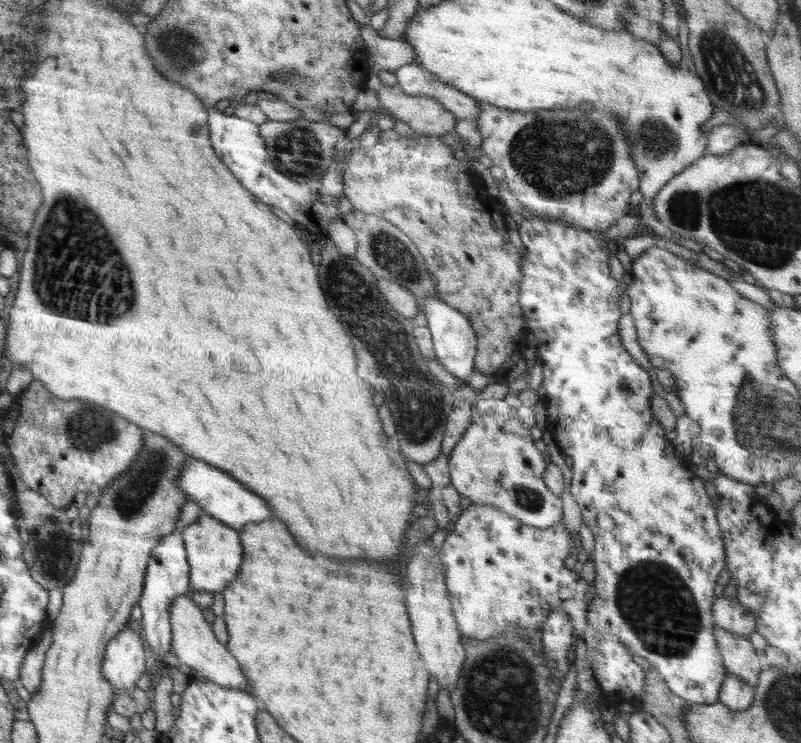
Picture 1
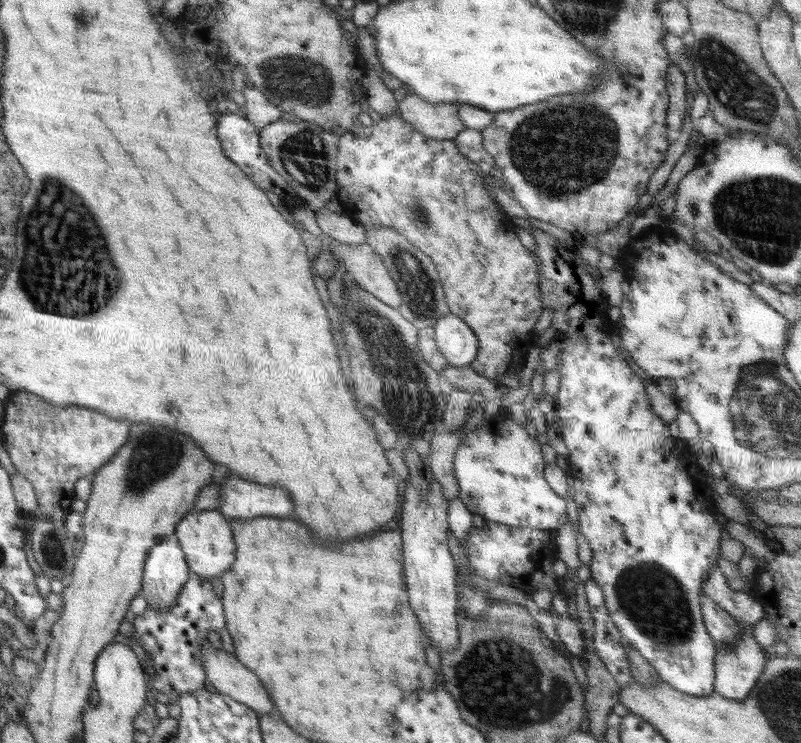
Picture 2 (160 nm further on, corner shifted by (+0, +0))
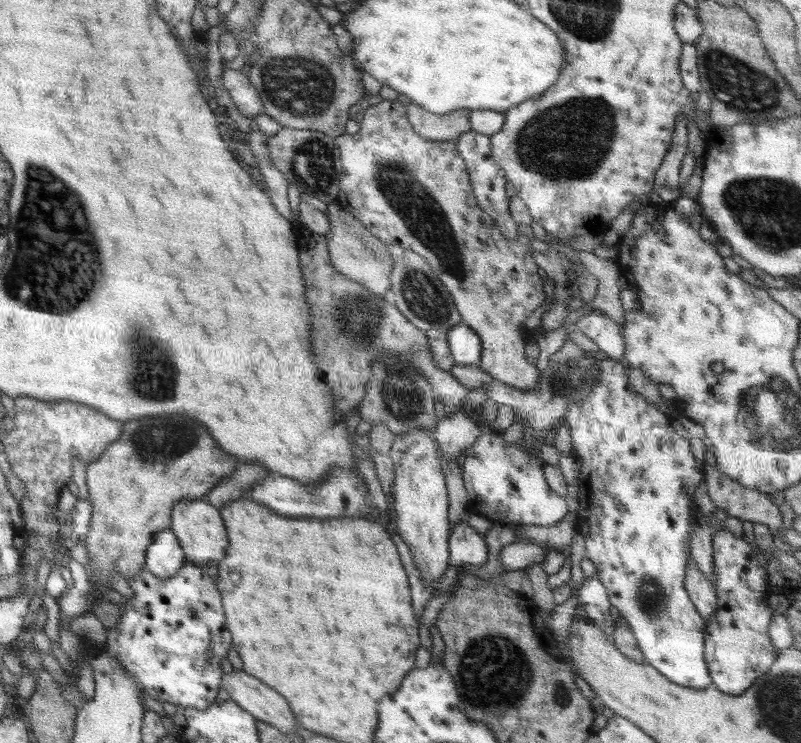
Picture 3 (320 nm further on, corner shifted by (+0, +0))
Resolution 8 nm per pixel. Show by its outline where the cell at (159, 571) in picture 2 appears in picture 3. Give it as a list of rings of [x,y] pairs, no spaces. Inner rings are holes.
[[[169,530],[158,532],[148,543],[146,569],[161,579],[167,579],[186,564],[178,538]]]

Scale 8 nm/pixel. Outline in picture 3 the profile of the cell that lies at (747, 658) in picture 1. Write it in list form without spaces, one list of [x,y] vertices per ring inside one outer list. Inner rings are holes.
[[[688,558],[686,562],[684,584],[690,601],[702,618],[708,622],[718,604],[718,598],[713,583],[702,571],[698,570],[692,558]]]

